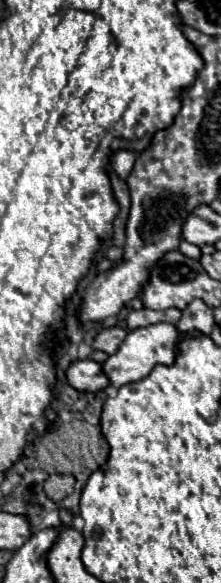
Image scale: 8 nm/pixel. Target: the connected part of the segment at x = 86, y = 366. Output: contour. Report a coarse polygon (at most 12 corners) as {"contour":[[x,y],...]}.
{"contour":[[92,359],[72,363],[66,379],[78,391],[110,385],[102,365]]}

